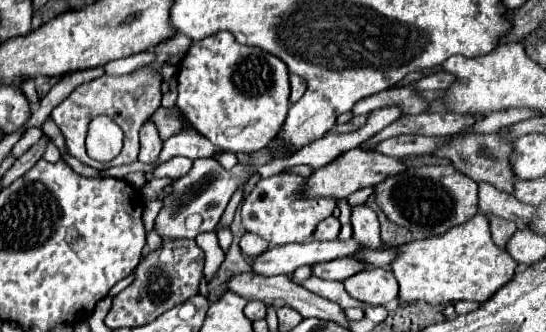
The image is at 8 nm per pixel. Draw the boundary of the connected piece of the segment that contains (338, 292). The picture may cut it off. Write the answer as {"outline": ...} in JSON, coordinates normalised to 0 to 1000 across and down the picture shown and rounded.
{"outline":[[[570,831],[559,855],[555,855],[562,873],[599,898],[599,904],[610,904],[614,916],[621,916],[625,928],[639,928],[639,922],[654,922],[654,928],[668,928],[665,910],[643,898],[632,867],[628,867],[628,849],[606,849],[606,843],[592,843],[592,837],[577,837]]]}

